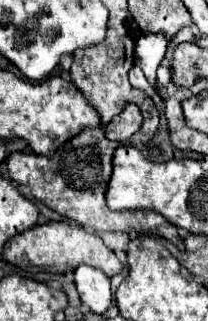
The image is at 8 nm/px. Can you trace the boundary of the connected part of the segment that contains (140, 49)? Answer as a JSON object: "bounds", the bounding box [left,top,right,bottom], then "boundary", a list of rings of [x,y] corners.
{"bounds":[135,34,167,94],"boundary":[[[141,34],[139,38],[137,38],[137,46],[135,46],[135,62],[141,66],[141,70],[143,70],[143,74],[147,76],[147,80],[149,80],[149,84],[155,88],[155,92],[159,94],[159,90],[157,90],[157,78],[155,78],[155,70],[157,70],[157,66],[161,64],[161,60],[163,60],[163,56],[165,56],[165,50],[167,50],[167,38],[163,36],[163,34]]]}

